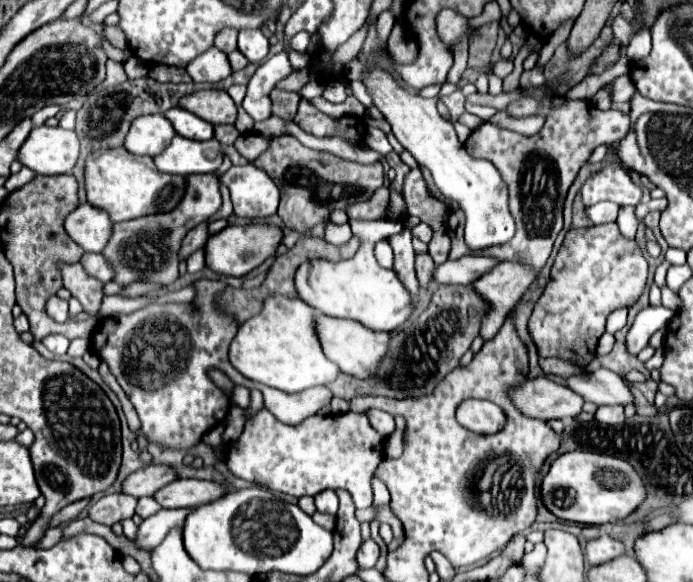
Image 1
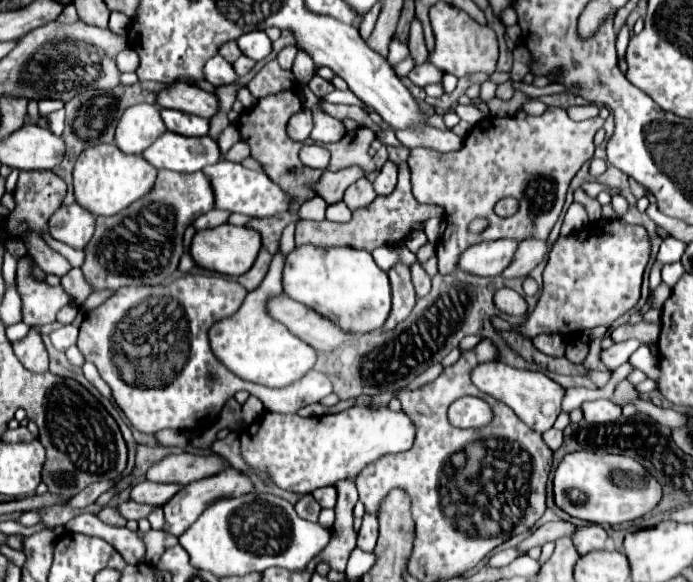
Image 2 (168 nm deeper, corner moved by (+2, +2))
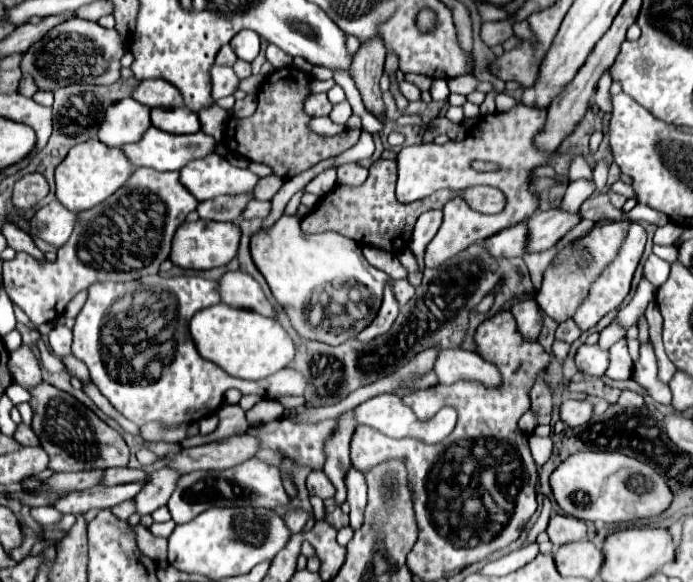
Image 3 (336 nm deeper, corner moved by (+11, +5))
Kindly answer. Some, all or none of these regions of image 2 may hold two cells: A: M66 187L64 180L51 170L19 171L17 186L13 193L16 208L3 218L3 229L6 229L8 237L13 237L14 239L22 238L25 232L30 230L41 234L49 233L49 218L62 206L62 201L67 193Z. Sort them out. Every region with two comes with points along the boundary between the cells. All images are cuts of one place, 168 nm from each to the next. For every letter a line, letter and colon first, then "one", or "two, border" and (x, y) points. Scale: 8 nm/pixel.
A: one

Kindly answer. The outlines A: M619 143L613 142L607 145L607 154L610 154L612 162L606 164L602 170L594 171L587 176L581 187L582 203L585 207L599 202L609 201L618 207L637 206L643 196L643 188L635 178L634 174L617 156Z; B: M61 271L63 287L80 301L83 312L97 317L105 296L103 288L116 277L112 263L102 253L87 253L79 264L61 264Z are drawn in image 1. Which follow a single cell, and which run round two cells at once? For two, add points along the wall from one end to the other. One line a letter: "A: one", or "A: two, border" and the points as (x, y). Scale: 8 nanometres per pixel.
A: one
B: two, border (81, 263), (87, 273), (99, 279), (104, 285)

